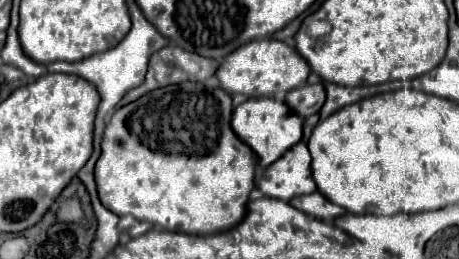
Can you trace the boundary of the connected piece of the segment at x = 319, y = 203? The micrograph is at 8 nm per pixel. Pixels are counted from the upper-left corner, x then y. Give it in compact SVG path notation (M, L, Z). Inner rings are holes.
M313 192L309 196L297 196L289 202L291 206L295 206L297 210L317 218L317 220L323 220L323 222L333 222L335 218L343 216L345 214L345 208L325 200L325 196L321 196L319 192Z

